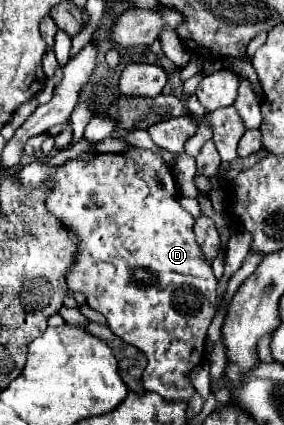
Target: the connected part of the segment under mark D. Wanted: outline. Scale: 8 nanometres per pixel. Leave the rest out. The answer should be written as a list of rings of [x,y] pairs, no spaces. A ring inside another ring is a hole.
[[[132,147],[126,155],[100,153],[88,163],[80,159],[70,159],[58,167],[48,167],[40,161],[28,163],[18,171],[18,179],[26,191],[44,189],[48,193],[48,211],[80,237],[78,257],[68,273],[70,293],[82,291],[88,307],[106,317],[110,331],[148,357],[142,379],[148,391],[162,395],[166,401],[188,403],[194,395],[190,373],[204,360],[206,331],[214,317],[218,283],[194,239],[194,217],[178,203],[172,167],[168,167],[158,153]],[[48,177],[56,179],[54,185],[40,187]]]

